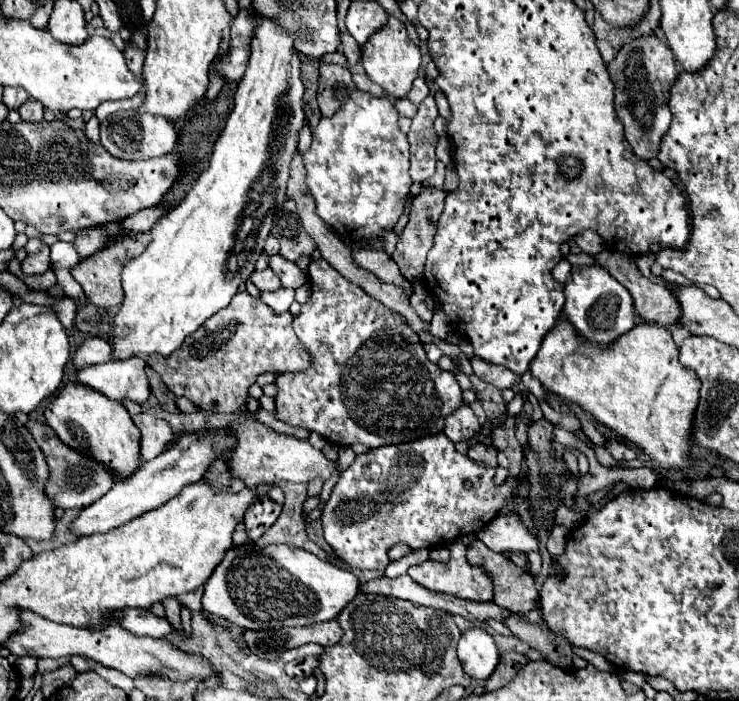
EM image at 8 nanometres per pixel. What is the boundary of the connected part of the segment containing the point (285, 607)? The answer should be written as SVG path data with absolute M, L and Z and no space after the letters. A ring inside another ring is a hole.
M243 544L243 546L233 546L233 548L229 548L229 552L225 552L225 558L217 564L217 568L211 574L211 578L203 586L201 602L203 602L203 610L207 610L207 612L211 612L215 616L221 616L221 618L225 618L225 620L229 620L229 622L233 622L233 624L237 624L241 628L247 628L247 630L269 630L269 628L283 628L283 626L309 626L313 622L333 620L345 608L345 604L355 598L357 588L359 588L359 580L357 580L357 576L353 572L343 570L343 568L339 568L335 564L325 562L325 560L319 560L317 556L313 556L313 554L309 554L309 552L301 550L301 548L291 548L291 546L285 546L285 544L259 548L257 544Z

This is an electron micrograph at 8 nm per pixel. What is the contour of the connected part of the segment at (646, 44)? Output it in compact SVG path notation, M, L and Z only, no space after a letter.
M655 34L631 38L621 46L611 62L607 62L611 80L615 84L615 112L625 126L625 138L641 160L651 160L659 152L659 142L669 128L669 86L675 82L679 70L669 46Z

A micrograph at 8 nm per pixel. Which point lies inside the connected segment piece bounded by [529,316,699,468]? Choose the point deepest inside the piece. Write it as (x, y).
(636, 386)

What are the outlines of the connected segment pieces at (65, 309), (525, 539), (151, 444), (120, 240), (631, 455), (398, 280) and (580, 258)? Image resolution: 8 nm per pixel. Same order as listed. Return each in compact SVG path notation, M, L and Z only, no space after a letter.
M63 300L61 304L57 304L57 306L55 306L55 312L57 312L57 316L59 316L59 320L61 320L61 324L63 324L65 328L73 328L77 308L73 306L71 300Z
M517 512L493 518L489 526L477 532L477 538L493 552L531 552L539 546Z
M139 414L135 418L135 426L141 430L141 458L153 460L165 450L165 444L173 438L173 430L165 420L155 418L153 414Z
M115 236L113 240L109 240L109 246L105 246L105 250L99 250L97 256L89 256L83 258L79 264L75 264L69 272L71 276L81 284L87 300L99 308L113 308L119 306L123 302L123 288L121 288L121 270L125 266L127 260L139 256L145 250L145 242L137 236Z
M609 440L607 442L607 450L609 450L609 454L615 458L615 460L635 460L637 458L637 452L635 450L631 450L631 448L627 448L625 444L619 444L619 442L615 442L615 440Z
M357 250L357 264L361 268L377 274L377 278L381 278L385 282L391 282L391 284L397 284L403 290L407 290L407 294L411 294L409 280L399 274L397 264L385 252L379 252L379 250Z
M580 253L577 255L568 254L564 257L572 266L592 266L595 265L595 261L591 258L591 255Z

